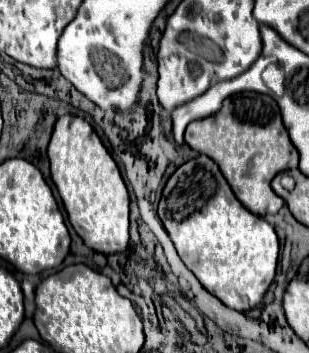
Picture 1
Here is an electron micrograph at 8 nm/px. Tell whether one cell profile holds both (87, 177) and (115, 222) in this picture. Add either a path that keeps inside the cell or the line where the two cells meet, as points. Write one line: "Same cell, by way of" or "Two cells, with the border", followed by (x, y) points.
Same cell, by way of (109, 209)

